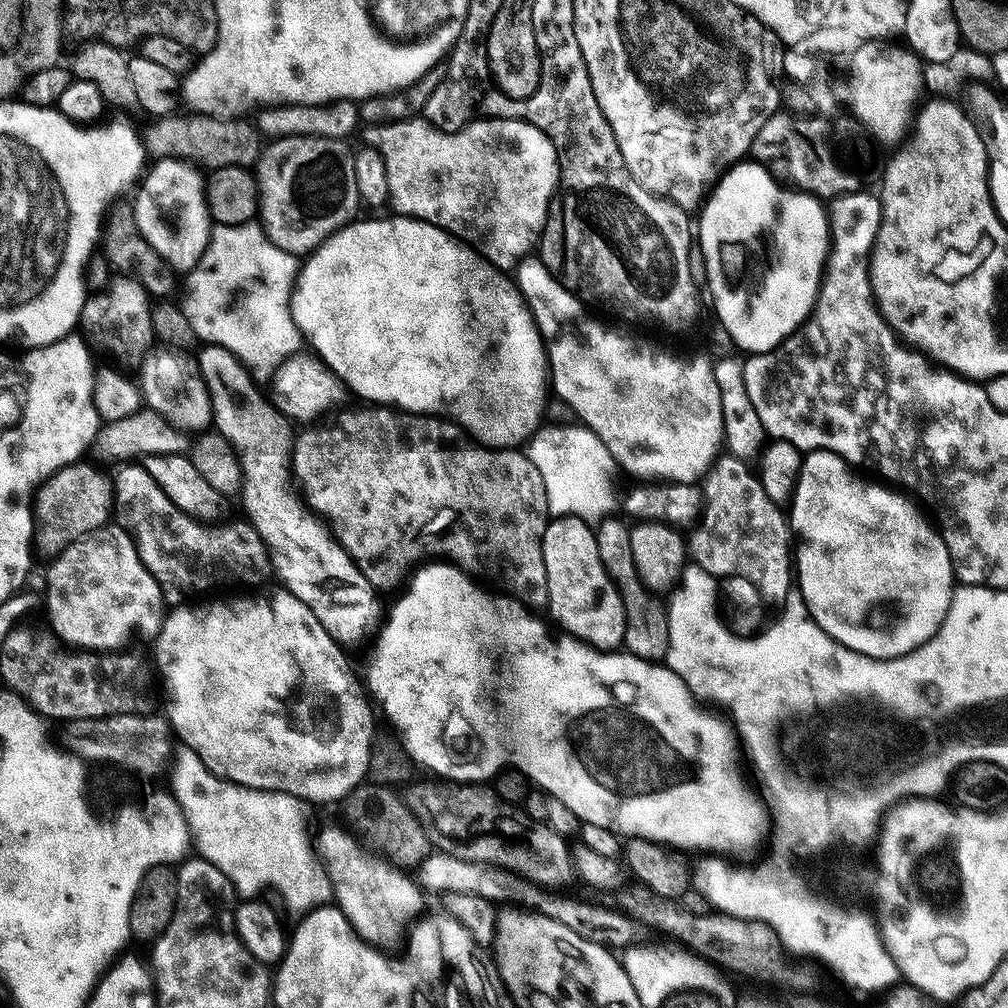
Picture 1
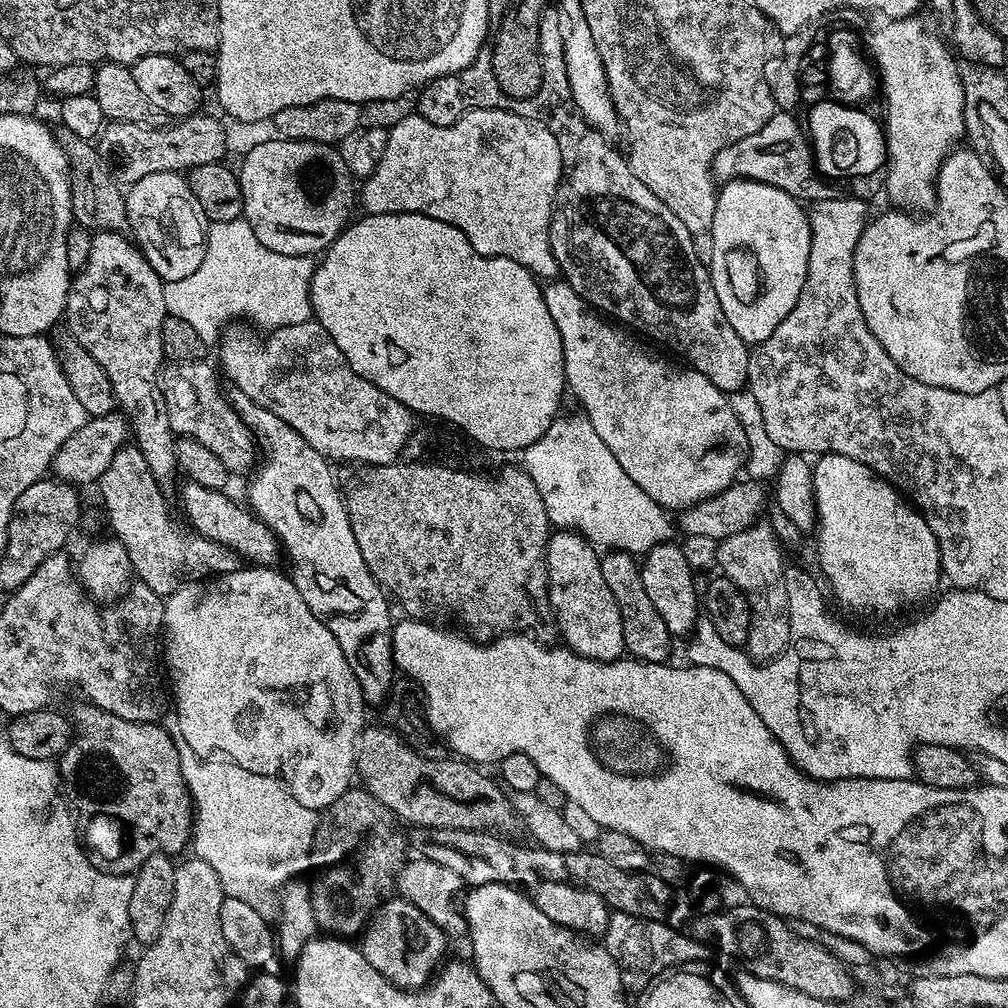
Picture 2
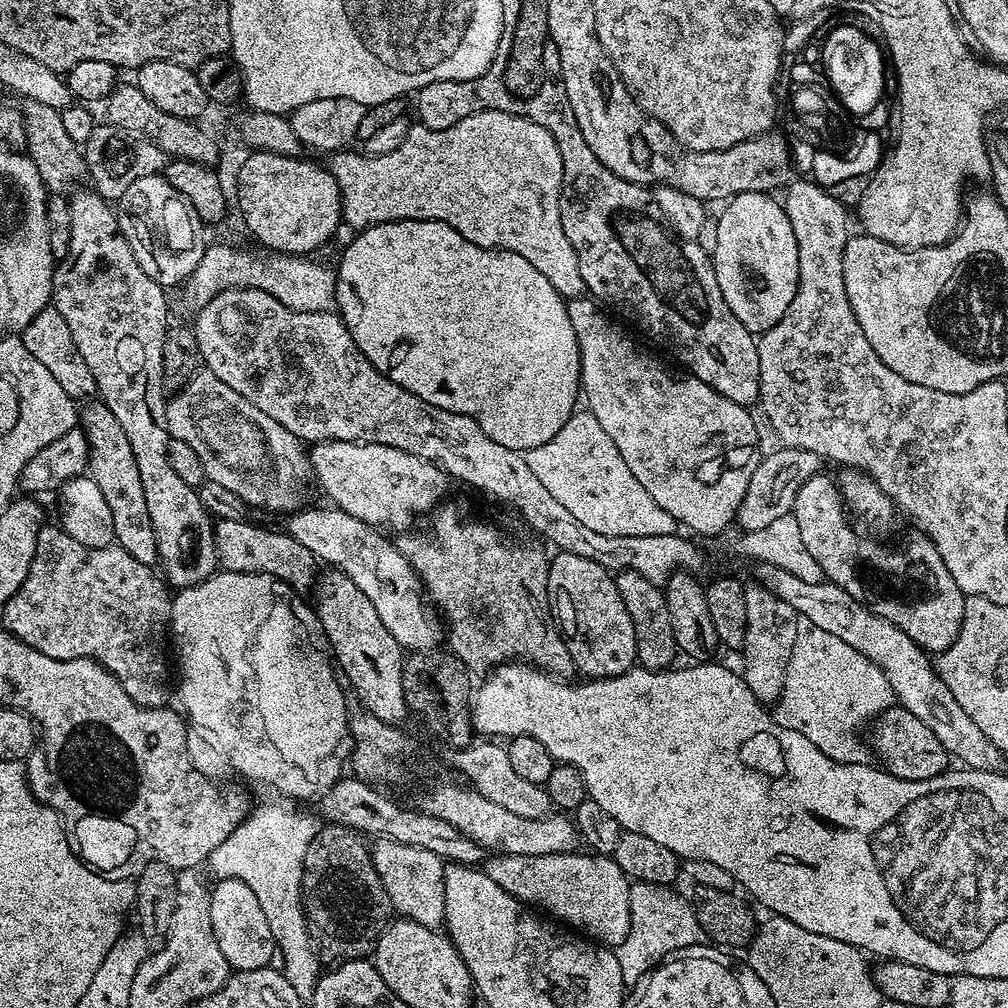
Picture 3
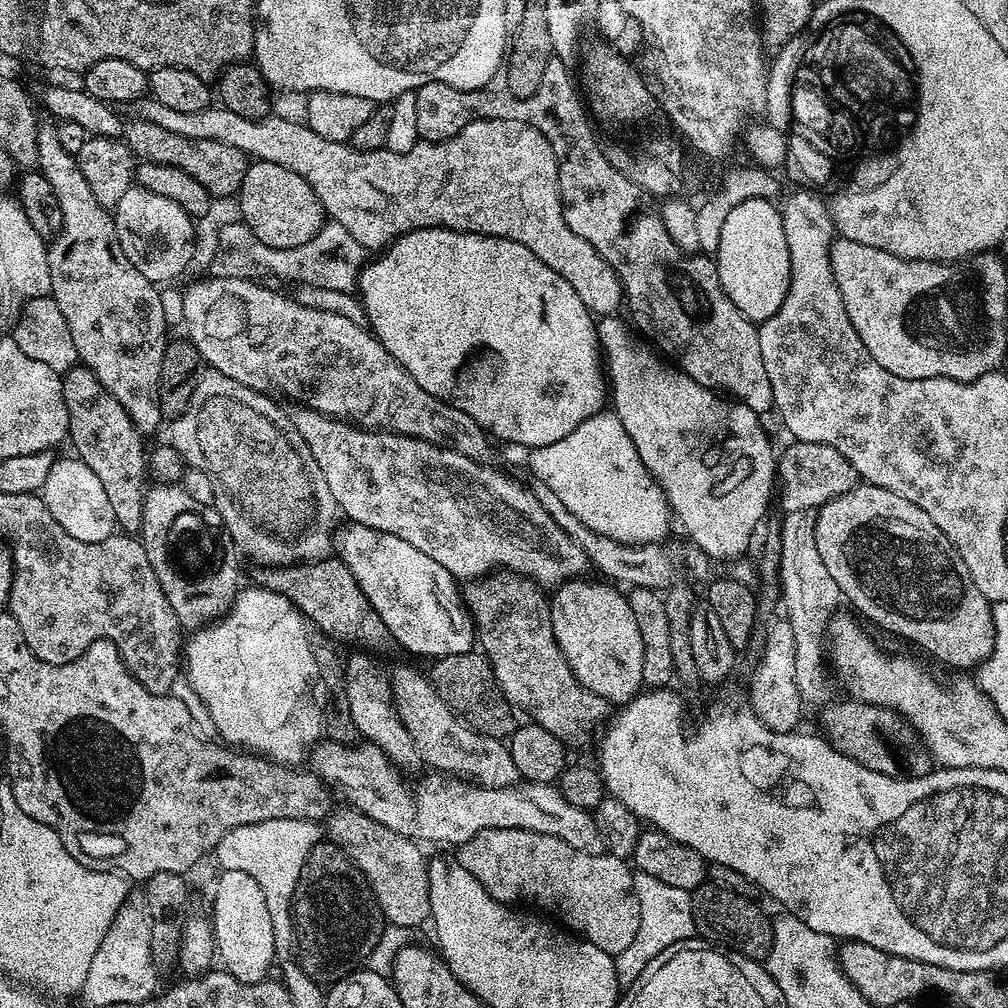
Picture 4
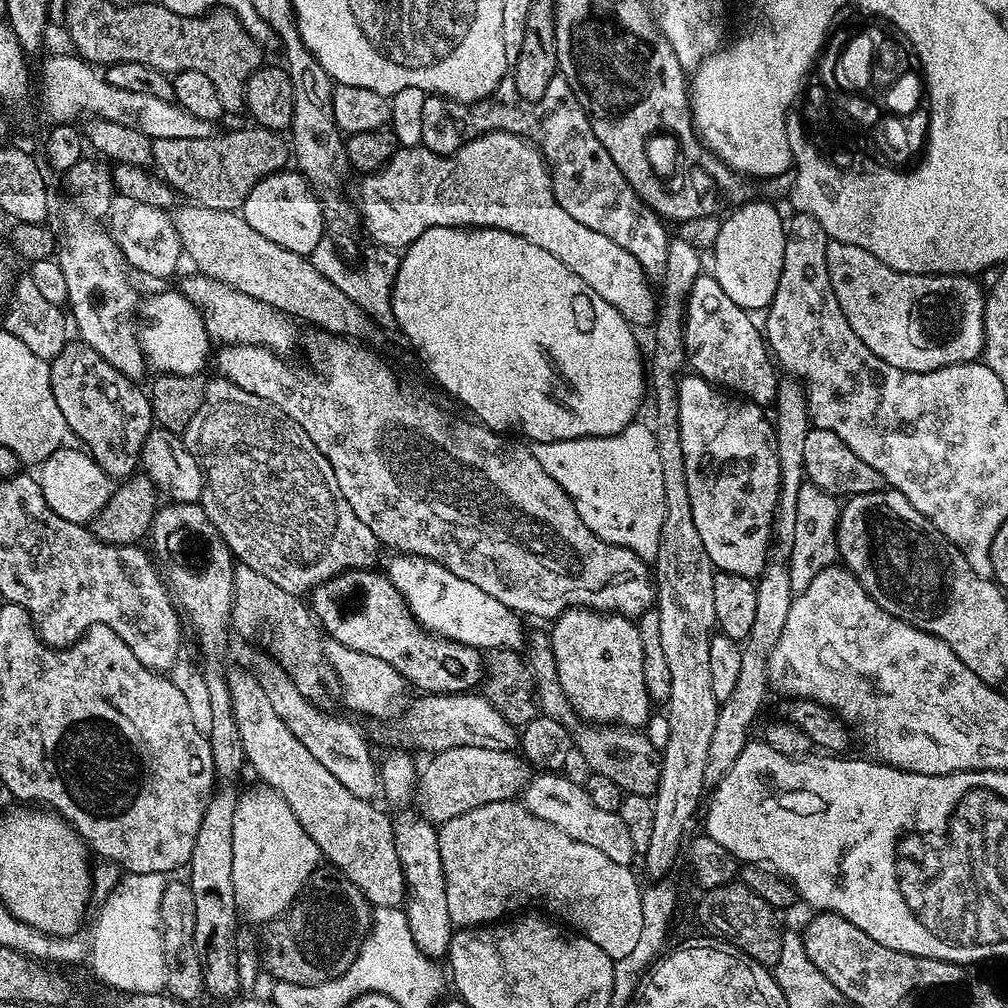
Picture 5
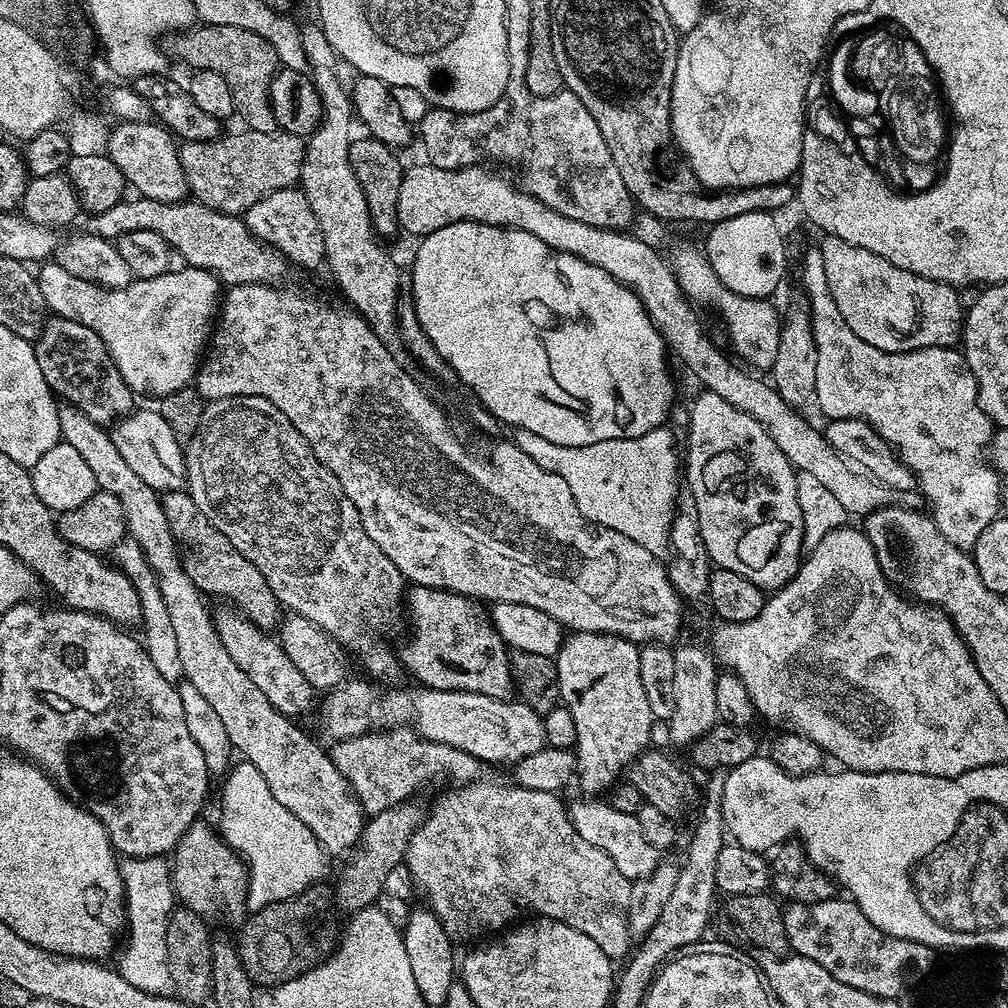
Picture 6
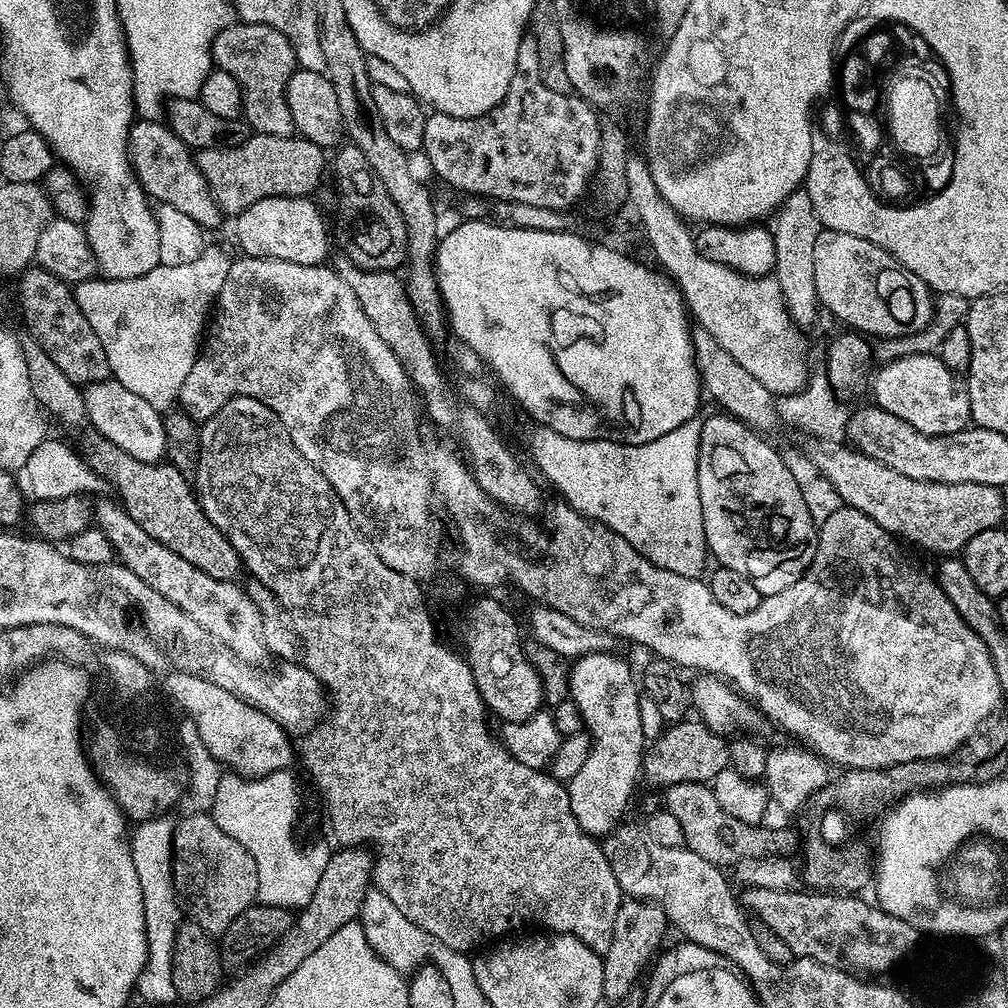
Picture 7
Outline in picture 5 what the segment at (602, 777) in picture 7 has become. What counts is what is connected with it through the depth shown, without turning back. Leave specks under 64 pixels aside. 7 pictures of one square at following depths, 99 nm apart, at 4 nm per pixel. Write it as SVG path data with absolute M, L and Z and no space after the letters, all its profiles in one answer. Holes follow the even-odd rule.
M568 608L562 615L551 621L550 628L552 628L550 639L554 650L556 677L562 686L562 694L566 694L566 698L570 702L570 706L575 710L577 717L581 721L594 724L627 726L633 730L643 729L650 719L650 711L648 712L650 701L646 690L646 681L642 678L642 638L640 637L637 621L626 616L619 616L616 612L596 612L593 608Z

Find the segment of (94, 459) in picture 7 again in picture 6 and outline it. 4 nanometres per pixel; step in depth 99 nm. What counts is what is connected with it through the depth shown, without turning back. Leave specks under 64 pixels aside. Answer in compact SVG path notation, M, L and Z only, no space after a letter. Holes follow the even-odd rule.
M165 491L162 503L172 538L186 553L182 560L184 570L201 593L209 597L225 596L228 599L225 601L231 607L243 612L259 628L275 629L282 620L282 605L263 577L262 570L258 570L258 566L254 566L254 562L250 562L250 558L246 558L242 550L238 550L234 542L230 542L230 538L226 538L226 534L222 534L222 530L218 530L218 526L214 526L206 514L202 514L202 510L198 510L194 498L187 491Z

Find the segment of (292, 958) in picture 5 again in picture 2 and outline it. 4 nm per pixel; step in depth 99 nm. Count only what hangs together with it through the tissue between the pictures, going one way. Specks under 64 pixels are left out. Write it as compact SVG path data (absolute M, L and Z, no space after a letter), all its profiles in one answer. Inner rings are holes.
M349 786L349 788L341 794L341 796L334 798L334 802L330 802L330 806L328 808L323 809L323 811L319 813L316 833L312 839L312 850L310 853L310 868L313 873L316 871L316 877L311 877L310 885L313 916L316 919L316 927L321 933L337 938L352 938L352 935L355 937L357 933L363 929L366 923L366 917L369 913L379 908L385 897L389 895L390 889L394 884L394 876L391 871L388 873L388 864L399 866L405 863L406 860L406 855L404 856L404 848L406 852L406 836L403 831L400 833L399 827L401 828L401 825L398 823L396 816L394 816L392 812L386 808L386 806L378 802L378 799L374 798L374 795L368 793L367 790L361 786Z

